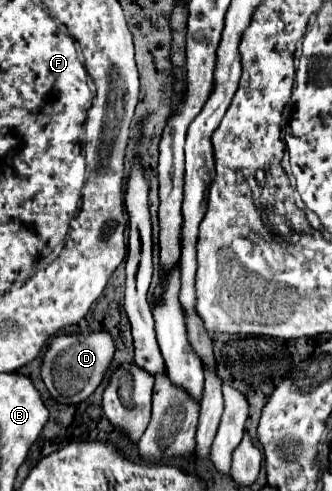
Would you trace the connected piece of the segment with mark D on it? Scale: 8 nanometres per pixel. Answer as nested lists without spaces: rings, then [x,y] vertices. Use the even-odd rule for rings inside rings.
[[[93,332],[87,336],[81,334],[55,336],[43,358],[43,366],[41,366],[43,382],[57,402],[63,404],[83,402],[101,384],[103,374],[107,372],[107,366],[113,358],[113,352],[115,352],[115,344],[107,332]]]

